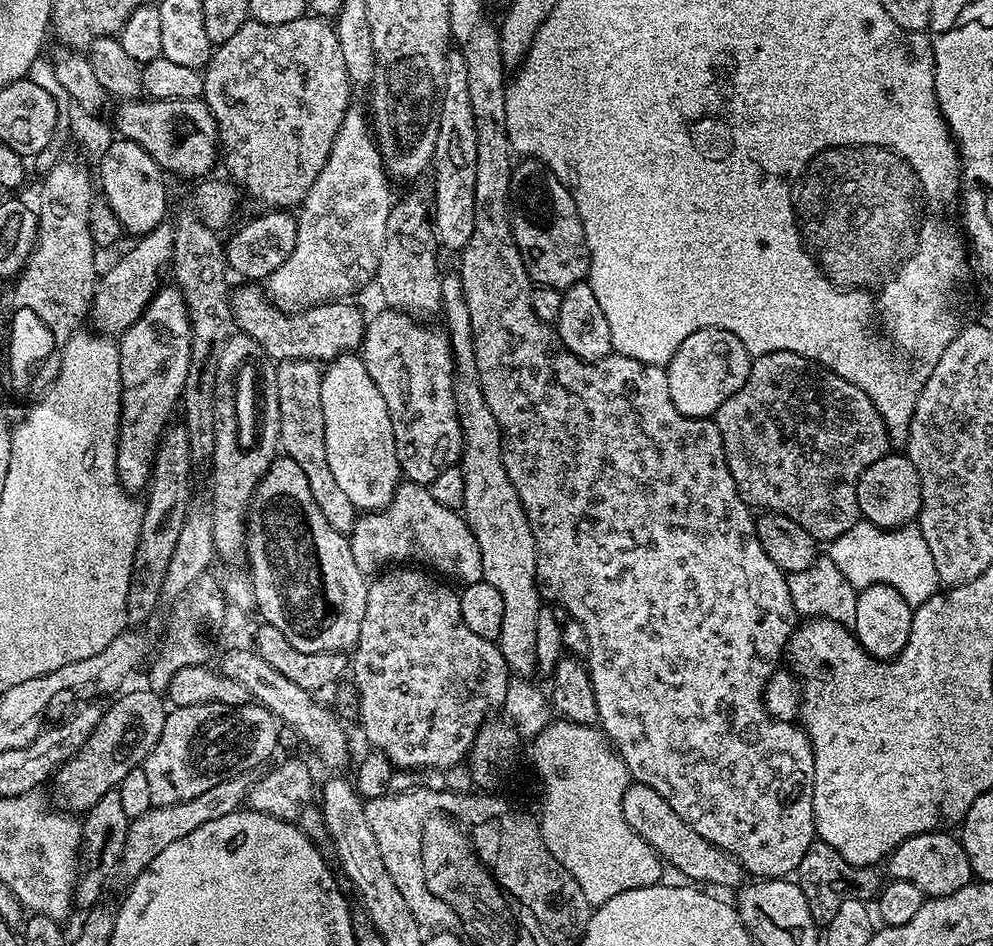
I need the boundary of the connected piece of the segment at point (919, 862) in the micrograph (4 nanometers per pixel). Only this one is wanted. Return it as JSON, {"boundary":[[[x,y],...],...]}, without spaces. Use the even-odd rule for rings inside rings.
{"boundary":[[[951,831],[919,832],[917,836],[908,836],[900,843],[892,855],[887,857],[888,876],[893,880],[910,882],[922,890],[925,897],[954,894],[954,890],[962,890],[962,886],[973,883],[974,877],[970,858],[966,854],[963,843],[951,836]]]}

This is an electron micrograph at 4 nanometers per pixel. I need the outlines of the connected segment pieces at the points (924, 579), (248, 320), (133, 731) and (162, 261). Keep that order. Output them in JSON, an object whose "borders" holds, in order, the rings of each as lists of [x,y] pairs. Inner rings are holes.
{"borders":[[[[858,522],[850,526],[846,534],[831,541],[827,548],[826,555],[857,590],[885,584],[898,590],[908,604],[915,606],[936,595],[941,587],[938,570],[934,570],[930,546],[926,546],[926,538],[922,538],[922,530],[918,526],[880,528],[878,525]]],[[[243,283],[237,291],[231,293],[232,321],[237,331],[255,339],[257,347],[266,352],[273,361],[282,360],[314,360],[317,362],[331,362],[338,356],[352,354],[364,343],[364,329],[366,327],[366,316],[363,316],[352,302],[329,302],[327,304],[315,304],[312,308],[305,308],[290,313],[285,309],[277,307],[265,294],[265,291],[255,283]]],[[[128,692],[119,696],[101,711],[98,726],[90,738],[54,772],[56,788],[73,813],[84,814],[107,791],[119,789],[122,778],[143,765],[164,729],[166,704],[161,697],[160,701],[152,692]]],[[[165,222],[153,232],[141,235],[140,240],[117,264],[108,268],[108,273],[99,277],[96,295],[92,297],[90,320],[93,320],[109,337],[116,338],[124,333],[146,310],[149,302],[162,287],[160,275],[165,275],[166,265],[172,258],[172,236],[174,228]]]]}

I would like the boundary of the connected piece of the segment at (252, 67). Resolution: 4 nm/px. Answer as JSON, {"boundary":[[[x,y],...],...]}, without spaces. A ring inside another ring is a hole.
{"boundary":[[[316,14],[281,24],[259,24],[250,18],[238,34],[226,38],[213,51],[202,75],[202,99],[210,106],[220,131],[222,164],[228,167],[227,175],[245,193],[261,200],[265,209],[292,210],[303,204],[310,186],[314,186],[314,178],[322,174],[322,166],[330,158],[334,134],[338,134],[338,126],[342,126],[342,118],[350,107],[350,81],[335,27]]]}

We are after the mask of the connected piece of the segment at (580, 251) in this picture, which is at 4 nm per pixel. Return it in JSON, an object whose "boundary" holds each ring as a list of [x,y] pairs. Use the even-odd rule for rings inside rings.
{"boundary":[[[521,159],[513,167],[510,178],[508,221],[533,285],[554,286],[563,290],[587,277],[590,250],[571,187],[556,176],[559,175],[540,161]],[[517,194],[522,198],[518,198]]]}

